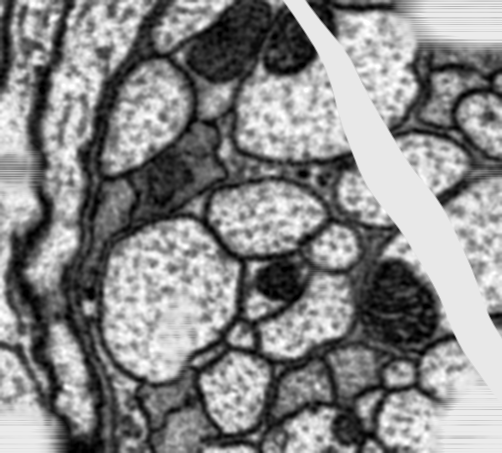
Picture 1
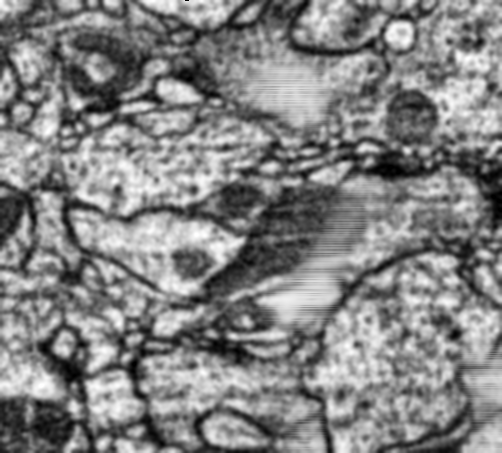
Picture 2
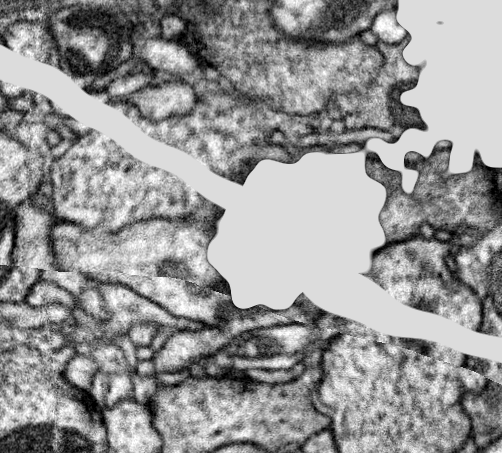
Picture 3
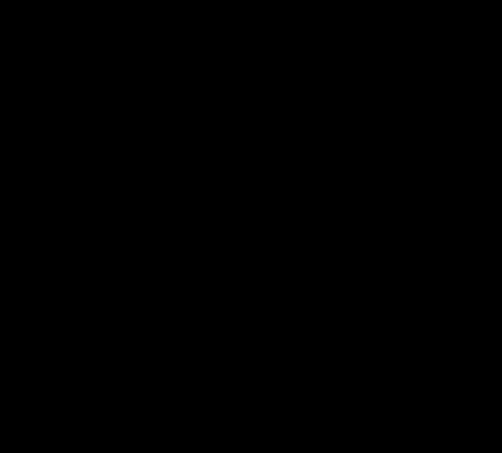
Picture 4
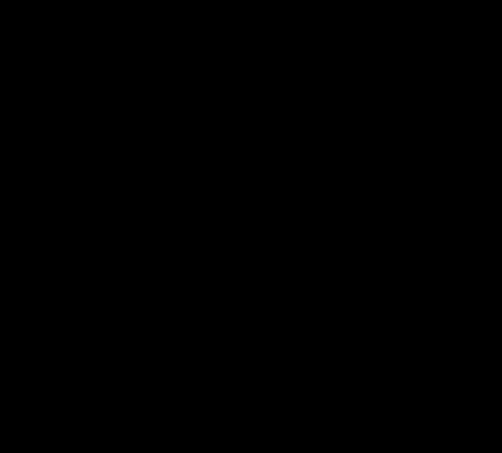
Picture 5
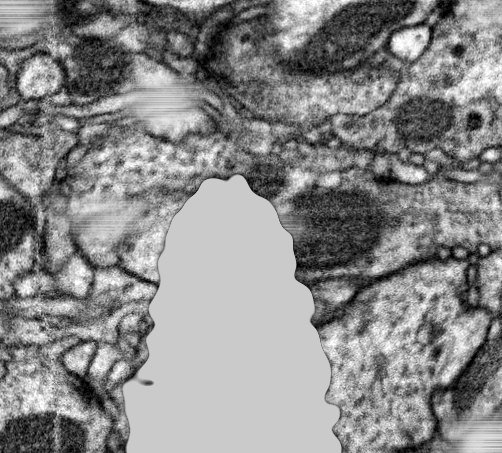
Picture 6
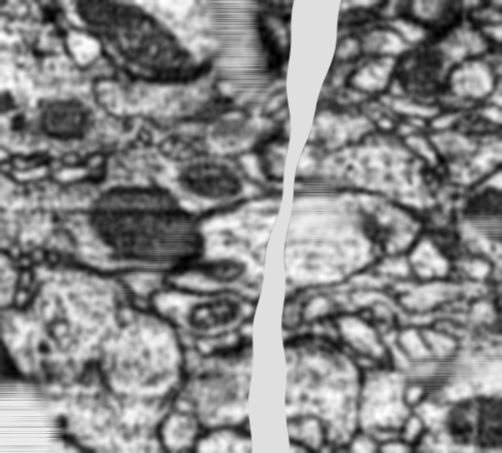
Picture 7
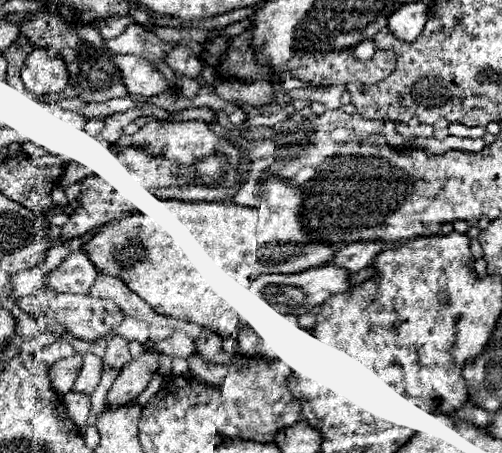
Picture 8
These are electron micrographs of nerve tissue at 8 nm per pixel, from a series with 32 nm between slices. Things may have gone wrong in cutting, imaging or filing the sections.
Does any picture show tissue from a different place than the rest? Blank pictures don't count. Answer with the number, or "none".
1

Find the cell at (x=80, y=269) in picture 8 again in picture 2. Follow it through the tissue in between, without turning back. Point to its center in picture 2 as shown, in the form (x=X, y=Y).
(x=90, y=276)

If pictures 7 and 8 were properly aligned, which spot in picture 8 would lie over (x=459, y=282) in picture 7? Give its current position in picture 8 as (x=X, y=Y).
(x=45, y=298)

